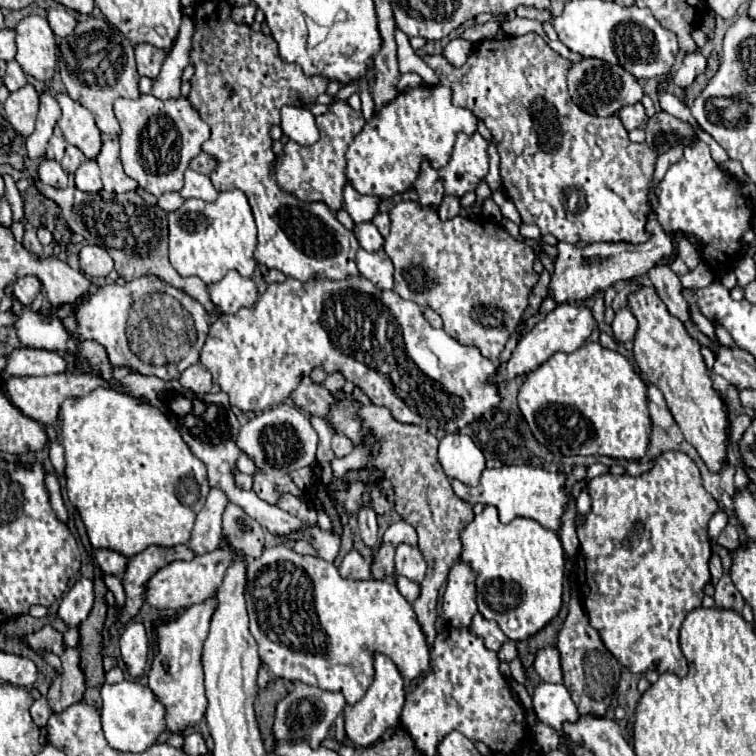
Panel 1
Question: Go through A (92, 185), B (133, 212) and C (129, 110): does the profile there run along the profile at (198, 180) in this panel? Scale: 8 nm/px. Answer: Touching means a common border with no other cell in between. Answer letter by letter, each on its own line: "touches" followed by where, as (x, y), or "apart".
A: apart
B: apart
C: touches (182, 180)

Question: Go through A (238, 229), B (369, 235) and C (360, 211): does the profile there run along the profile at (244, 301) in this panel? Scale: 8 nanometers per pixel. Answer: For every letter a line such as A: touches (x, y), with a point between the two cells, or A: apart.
A: touches (226, 273)
B: apart
C: apart

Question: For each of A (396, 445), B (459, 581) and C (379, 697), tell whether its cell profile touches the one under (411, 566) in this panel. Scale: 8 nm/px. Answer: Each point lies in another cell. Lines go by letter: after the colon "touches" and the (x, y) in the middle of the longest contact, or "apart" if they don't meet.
A: touches (425, 561)
B: apart
C: apart

